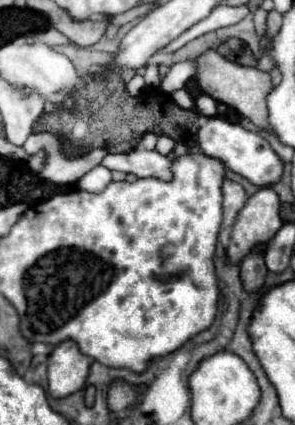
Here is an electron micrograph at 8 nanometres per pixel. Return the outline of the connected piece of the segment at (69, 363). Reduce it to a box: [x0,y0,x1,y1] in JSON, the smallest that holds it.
[47,339,91,397]

